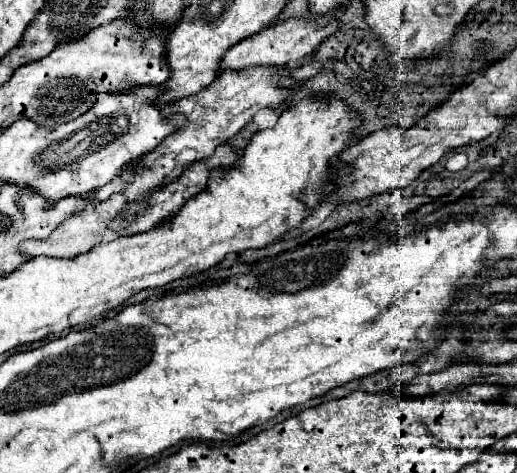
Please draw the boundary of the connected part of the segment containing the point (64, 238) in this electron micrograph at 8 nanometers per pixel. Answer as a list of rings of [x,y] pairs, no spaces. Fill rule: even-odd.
[[[117,194],[117,196],[109,196],[109,200],[103,202],[89,202],[81,212],[75,212],[75,216],[69,216],[69,220],[63,220],[49,236],[49,240],[25,240],[21,242],[21,252],[25,252],[25,256],[33,258],[33,256],[55,256],[55,258],[75,258],[79,254],[89,252],[97,242],[103,240],[105,228],[107,224],[123,210],[125,206],[125,196]]]

